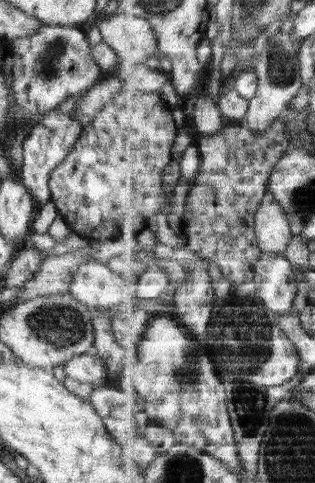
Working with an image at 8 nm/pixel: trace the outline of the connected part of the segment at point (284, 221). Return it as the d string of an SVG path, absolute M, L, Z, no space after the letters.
M276 197L265 199L260 204L257 217L257 234L265 252L287 255L288 246L294 237L291 214Z

